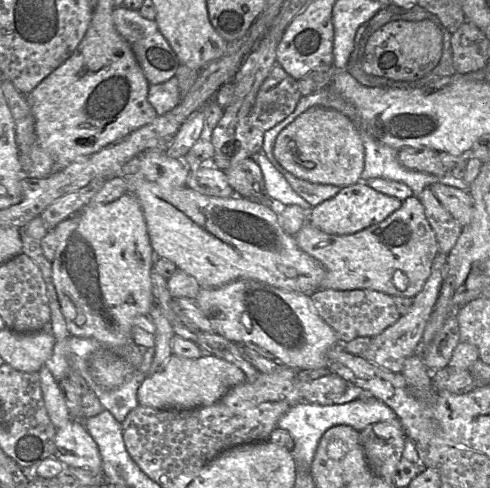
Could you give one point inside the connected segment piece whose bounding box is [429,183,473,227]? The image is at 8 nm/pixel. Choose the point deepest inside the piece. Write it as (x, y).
(459, 203)

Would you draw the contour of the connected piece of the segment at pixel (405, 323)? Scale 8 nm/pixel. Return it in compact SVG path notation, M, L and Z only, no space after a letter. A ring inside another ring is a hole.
M438 253L434 260L430 276L423 289L413 298L414 302L408 313L401 316L396 323L386 328L380 334L371 337L368 348L361 356L363 359L385 370L399 373L402 371L405 361L418 352L424 329L439 297L447 258L448 254Z

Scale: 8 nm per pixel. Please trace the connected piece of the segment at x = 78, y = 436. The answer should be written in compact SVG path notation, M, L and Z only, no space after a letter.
M70 419L65 426L57 429L54 458L65 467L102 472L98 446L80 421Z

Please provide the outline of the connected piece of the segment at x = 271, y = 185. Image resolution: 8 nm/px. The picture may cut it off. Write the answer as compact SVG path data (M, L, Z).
M263 150L257 153L254 159L264 177L267 199L277 203L279 206L298 205L311 211L312 206L292 189L285 177L267 158Z

